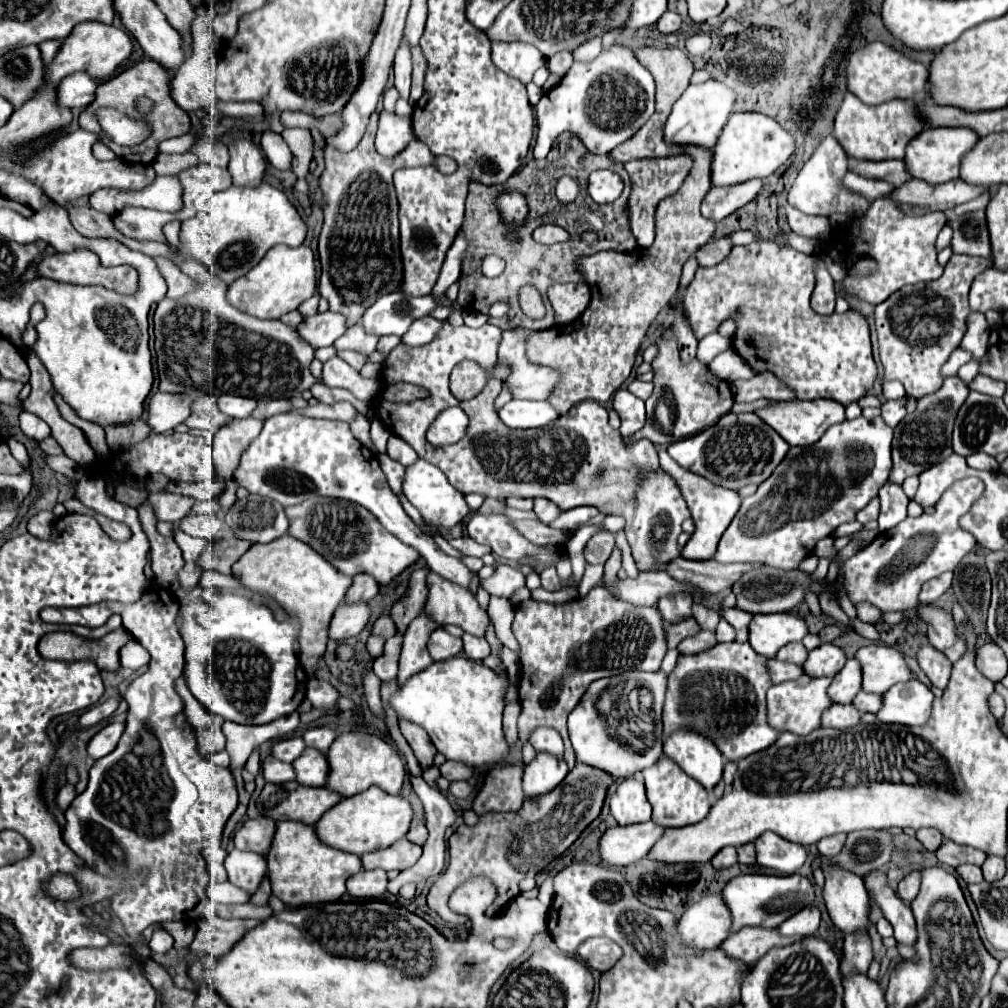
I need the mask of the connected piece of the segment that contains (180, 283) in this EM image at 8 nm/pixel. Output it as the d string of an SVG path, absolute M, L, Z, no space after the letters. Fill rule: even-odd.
M154 257L154 261L158 263L160 271L164 273L166 283L168 283L168 293L166 293L168 299L180 299L180 297L188 295L196 287L196 285L192 285L192 279L186 277L172 261L162 259L162 257Z

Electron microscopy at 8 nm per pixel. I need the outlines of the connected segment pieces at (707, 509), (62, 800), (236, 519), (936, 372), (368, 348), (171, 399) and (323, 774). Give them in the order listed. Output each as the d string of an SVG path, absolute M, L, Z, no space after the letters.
M662 447L658 451L660 455L660 467L674 477L674 481L678 483L690 511L692 511L692 519L694 519L694 525L696 525L696 531L692 533L690 541L686 543L686 547L682 549L682 555L684 557L690 557L690 559L710 559L714 553L716 553L716 545L722 537L722 533L728 529L728 525L732 523L734 515L738 513L740 509L740 503L742 503L742 497L738 491L732 491L732 489L726 489L722 485L716 485L716 483L710 483L706 481L704 477L698 477L696 473L690 473L686 469L682 469L668 453L666 449Z
M65 784L58 792L55 799L55 806L61 811L65 811L77 796L75 786Z
M250 495L236 501L226 513L226 523L232 531L250 543L270 543L288 531L288 517L278 501Z
M953 254L940 279L906 285L892 293L884 303L876 305L874 321L880 343L880 361L884 367L882 383L900 381L906 389L906 395L914 399L926 397L940 389L940 367L948 361L950 353L960 345L966 333L970 285L978 273L990 267L992 259Z
M358 323L358 325L348 327L348 331L334 343L334 347L336 349L354 349L358 353L372 355L376 351L378 341L380 341L380 337L366 333L364 327Z
M156 393L148 403L148 425L154 433L168 433L190 415L192 399L186 393Z
M308 747L306 753L302 753L302 757L298 757L298 761L294 761L292 765L296 769L298 783L302 783L302 785L326 785L330 765L328 765L328 757L324 753L320 753L318 749Z

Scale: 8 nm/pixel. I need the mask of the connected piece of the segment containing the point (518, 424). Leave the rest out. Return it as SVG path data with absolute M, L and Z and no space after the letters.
M512 399L500 411L500 419L512 429L546 427L558 419L558 411L548 401L522 401Z

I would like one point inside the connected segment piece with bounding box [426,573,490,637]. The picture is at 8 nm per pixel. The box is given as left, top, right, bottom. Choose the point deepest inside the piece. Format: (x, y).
(446, 603)

